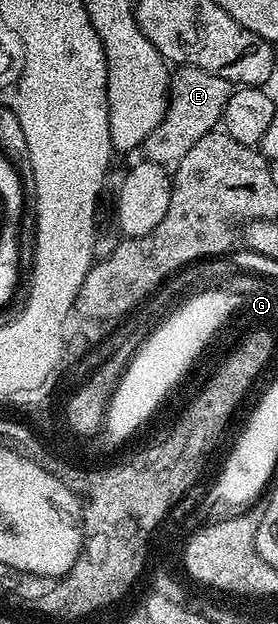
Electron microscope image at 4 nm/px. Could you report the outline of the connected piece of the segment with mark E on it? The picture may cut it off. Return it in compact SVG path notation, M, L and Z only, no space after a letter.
M189 66L179 67L172 76L172 95L166 106L164 118L160 122L160 126L156 126L156 130L152 130L152 134L148 134L148 138L143 142L140 149L141 155L154 164L163 166L178 164L180 158L184 158L184 154L188 154L188 150L192 150L192 146L196 146L196 142L200 142L200 138L204 138L204 134L213 132L219 127L222 111L230 98L231 91L232 85L216 74L208 74L204 70Z

